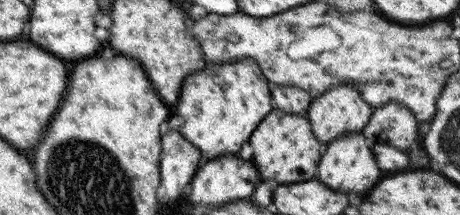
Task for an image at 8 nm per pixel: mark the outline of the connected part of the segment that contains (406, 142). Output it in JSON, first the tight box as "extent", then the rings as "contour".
{"extent":[361,102,419,151],"contour":[[[388,102],[371,110],[361,134],[374,144],[390,145],[408,151],[412,142],[419,143],[419,125],[407,107]]]}

